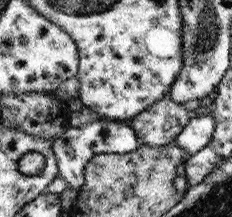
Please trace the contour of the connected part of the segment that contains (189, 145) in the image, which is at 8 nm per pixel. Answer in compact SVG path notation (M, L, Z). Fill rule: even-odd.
M195 115L190 118L187 126L178 134L174 142L192 155L211 142L214 130L215 119L213 115Z

